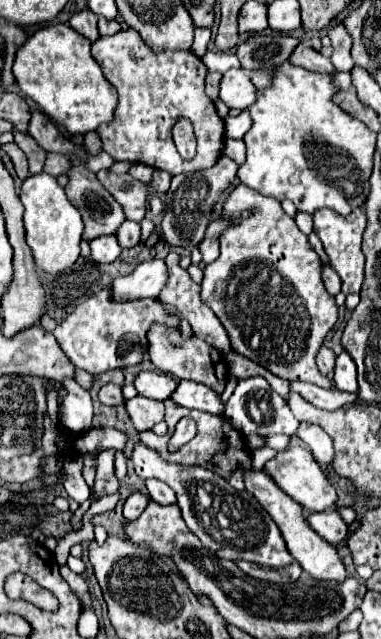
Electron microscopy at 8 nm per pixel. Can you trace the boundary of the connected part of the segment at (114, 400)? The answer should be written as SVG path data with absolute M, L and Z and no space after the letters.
M105 384L99 390L99 402L107 404L107 406L121 406L125 402L125 398L123 398L121 388L117 384Z

